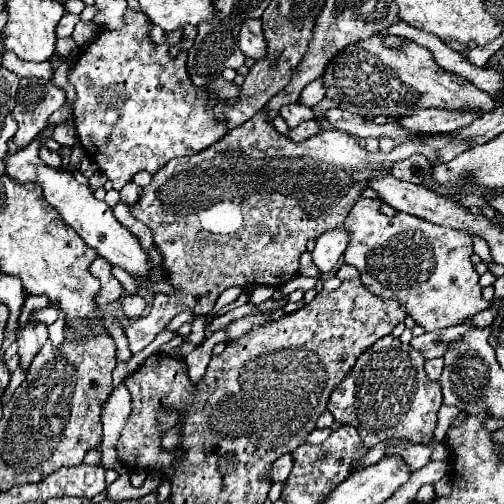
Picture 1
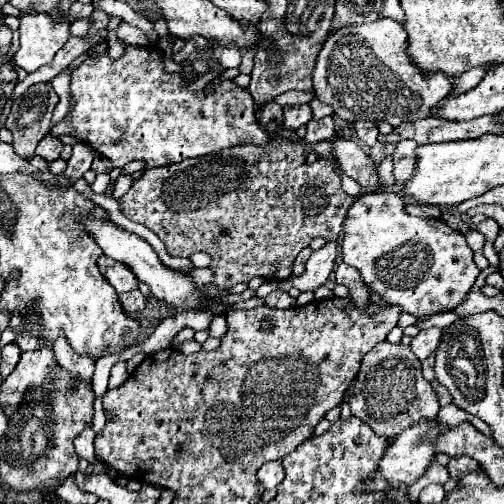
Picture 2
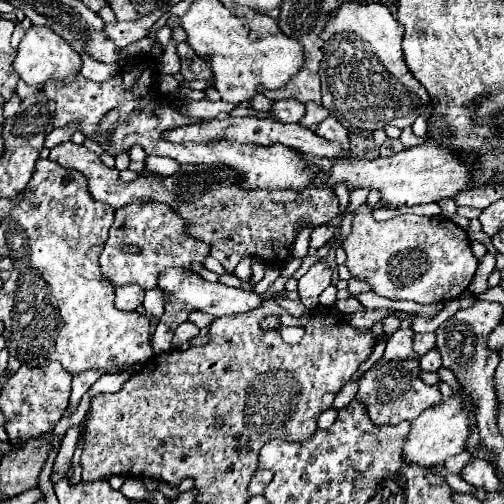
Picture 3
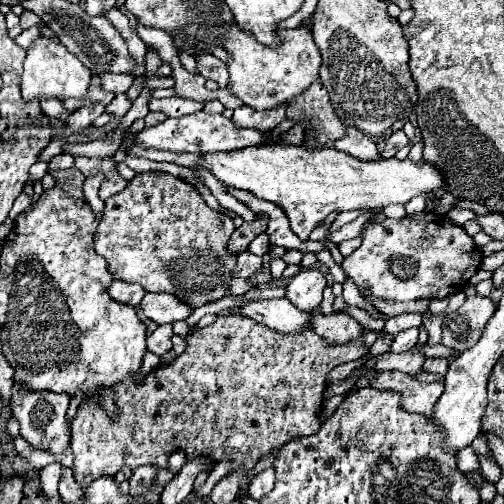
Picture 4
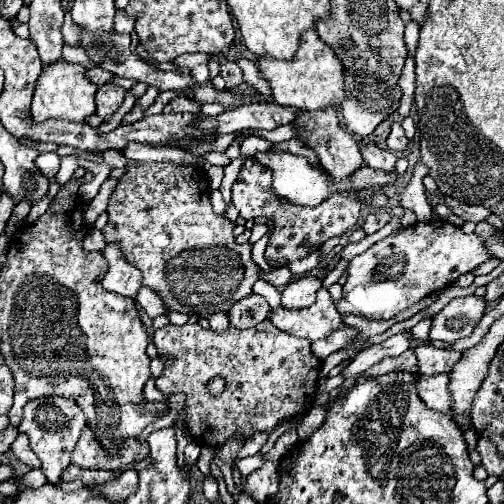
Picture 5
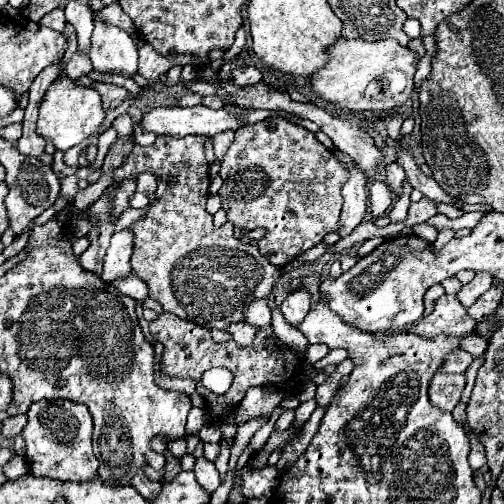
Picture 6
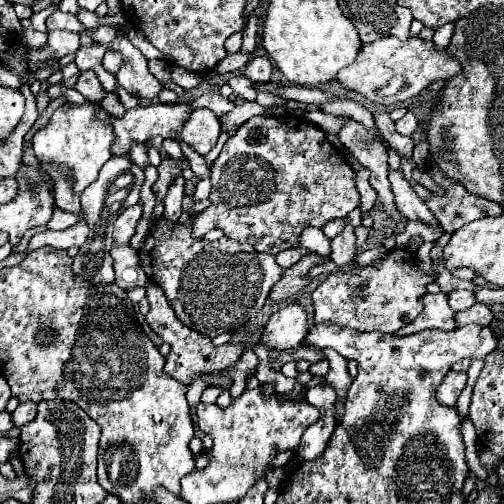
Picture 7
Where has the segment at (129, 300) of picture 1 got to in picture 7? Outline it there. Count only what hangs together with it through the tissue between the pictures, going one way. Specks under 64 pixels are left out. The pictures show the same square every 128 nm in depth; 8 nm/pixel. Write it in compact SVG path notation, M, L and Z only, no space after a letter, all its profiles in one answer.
M140 204L130 206L130 208L126 208L124 212L118 214L118 218L114 222L114 234L112 234L116 244L128 244L130 242L140 216L142 216L142 206Z

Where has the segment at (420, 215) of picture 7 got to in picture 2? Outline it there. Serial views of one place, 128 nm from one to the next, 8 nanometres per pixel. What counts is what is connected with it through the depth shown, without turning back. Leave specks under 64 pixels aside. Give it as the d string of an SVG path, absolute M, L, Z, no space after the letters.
M324 116L322 120L310 120L308 122L308 132L306 132L304 140L308 144L318 144L324 140L334 140L336 136L338 134L336 134L336 126L334 126L332 116Z

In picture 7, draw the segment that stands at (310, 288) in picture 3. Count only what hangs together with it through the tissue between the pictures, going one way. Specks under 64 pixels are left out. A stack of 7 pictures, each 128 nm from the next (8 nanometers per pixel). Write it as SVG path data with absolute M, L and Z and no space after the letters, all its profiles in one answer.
M288 304L272 314L260 334L258 344L268 350L288 350L304 342L308 326L306 312L298 304Z

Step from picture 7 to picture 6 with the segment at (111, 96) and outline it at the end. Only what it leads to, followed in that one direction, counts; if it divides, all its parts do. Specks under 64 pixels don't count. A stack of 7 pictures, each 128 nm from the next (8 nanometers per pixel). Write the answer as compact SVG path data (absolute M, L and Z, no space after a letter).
M122 114L122 116L114 118L112 128L114 128L120 136L128 136L128 132L132 130L132 120L130 120L130 114Z

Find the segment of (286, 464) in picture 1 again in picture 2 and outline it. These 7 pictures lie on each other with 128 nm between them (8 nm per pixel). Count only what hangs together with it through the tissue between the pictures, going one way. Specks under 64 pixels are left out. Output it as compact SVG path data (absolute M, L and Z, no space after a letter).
M276 460L276 462L266 462L266 464L260 466L260 470L258 470L256 476L258 476L258 482L260 482L260 486L262 486L264 490L272 490L272 488L276 488L276 486L282 482L282 478L284 478L284 468L282 468L280 460Z

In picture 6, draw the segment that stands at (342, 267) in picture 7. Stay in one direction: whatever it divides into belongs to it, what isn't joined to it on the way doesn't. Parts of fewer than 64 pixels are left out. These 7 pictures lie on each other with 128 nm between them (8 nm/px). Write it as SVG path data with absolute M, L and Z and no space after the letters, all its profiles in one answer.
M338 150L334 152L334 156L338 156L344 162L344 166L348 168L348 172L350 172L348 182L342 188L344 206L342 206L342 214L340 214L340 222L338 222L338 230L336 230L336 234L340 238L346 238L364 220L366 200L368 200L366 176L360 172L360 168L356 168L356 164L352 162L352 158L344 156Z

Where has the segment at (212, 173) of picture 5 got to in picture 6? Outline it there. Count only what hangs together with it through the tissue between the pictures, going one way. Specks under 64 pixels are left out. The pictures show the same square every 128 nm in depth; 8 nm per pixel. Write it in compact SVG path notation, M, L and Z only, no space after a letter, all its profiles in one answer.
M224 130L224 132L220 132L220 134L214 136L214 152L216 152L218 160L222 160L222 156L228 150L228 146L230 146L232 140L234 140L234 130Z

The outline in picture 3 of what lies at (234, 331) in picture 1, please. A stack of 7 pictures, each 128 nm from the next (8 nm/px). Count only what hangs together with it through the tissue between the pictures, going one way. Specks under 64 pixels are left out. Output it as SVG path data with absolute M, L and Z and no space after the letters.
M196 310L196 312L188 314L188 322L196 324L198 328L202 328L202 326L210 326L214 322L214 318L208 316L208 314L204 314L204 312L200 312L200 310Z

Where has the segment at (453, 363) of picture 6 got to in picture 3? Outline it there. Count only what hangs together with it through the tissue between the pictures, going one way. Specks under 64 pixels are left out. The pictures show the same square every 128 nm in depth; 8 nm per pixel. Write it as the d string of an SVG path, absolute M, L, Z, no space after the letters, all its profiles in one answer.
M430 350L428 354L424 354L420 358L420 368L426 372L432 372L432 370L436 372L440 366L442 366L442 360L440 360L440 352L436 352L436 350Z

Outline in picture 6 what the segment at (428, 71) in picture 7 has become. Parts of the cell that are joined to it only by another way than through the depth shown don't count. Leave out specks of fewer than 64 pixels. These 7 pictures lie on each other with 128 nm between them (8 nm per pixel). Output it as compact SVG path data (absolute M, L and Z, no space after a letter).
M342 40L336 48L332 48L332 62L328 68L322 68L316 76L312 76L312 92L320 98L336 104L344 110L390 110L406 102L414 88L416 74L416 52L400 46L396 40L380 40L380 42L360 42L360 40Z

